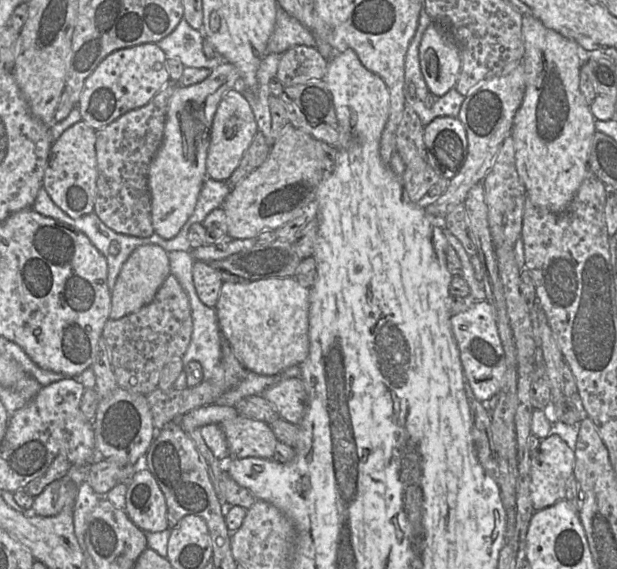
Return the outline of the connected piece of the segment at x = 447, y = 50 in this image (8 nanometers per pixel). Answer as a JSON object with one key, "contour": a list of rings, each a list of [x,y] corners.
{"contour":[[[432,22],[419,46],[420,67],[428,89],[441,97],[454,88],[461,72],[460,50],[448,26]]]}

